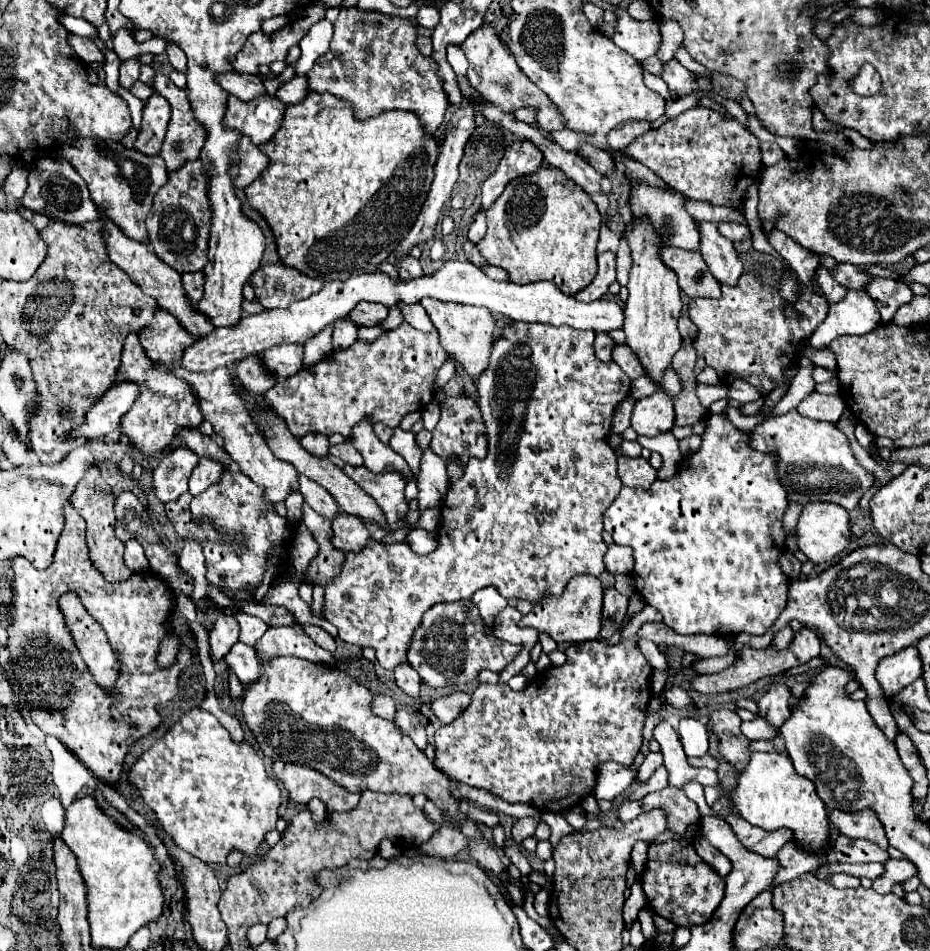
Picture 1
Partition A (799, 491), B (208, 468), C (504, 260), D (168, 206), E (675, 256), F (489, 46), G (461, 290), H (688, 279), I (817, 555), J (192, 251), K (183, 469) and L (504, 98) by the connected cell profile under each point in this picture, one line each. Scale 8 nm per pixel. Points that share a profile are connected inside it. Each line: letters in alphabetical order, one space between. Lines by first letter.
A
B
C
D J
E H
F L
G
I
K

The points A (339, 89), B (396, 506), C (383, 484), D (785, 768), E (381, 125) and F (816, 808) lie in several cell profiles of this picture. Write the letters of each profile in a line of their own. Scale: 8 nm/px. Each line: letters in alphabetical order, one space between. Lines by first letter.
A
B C
D F
E

